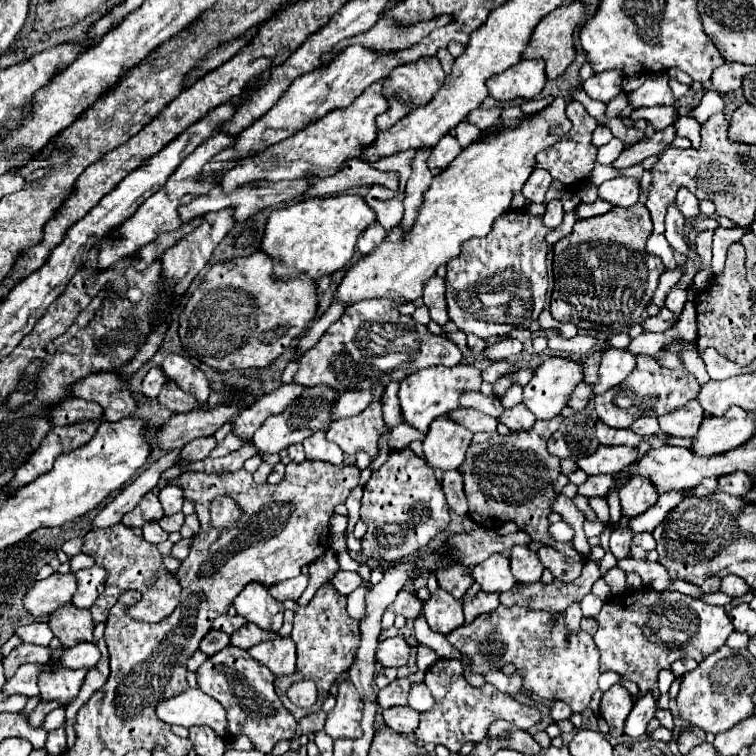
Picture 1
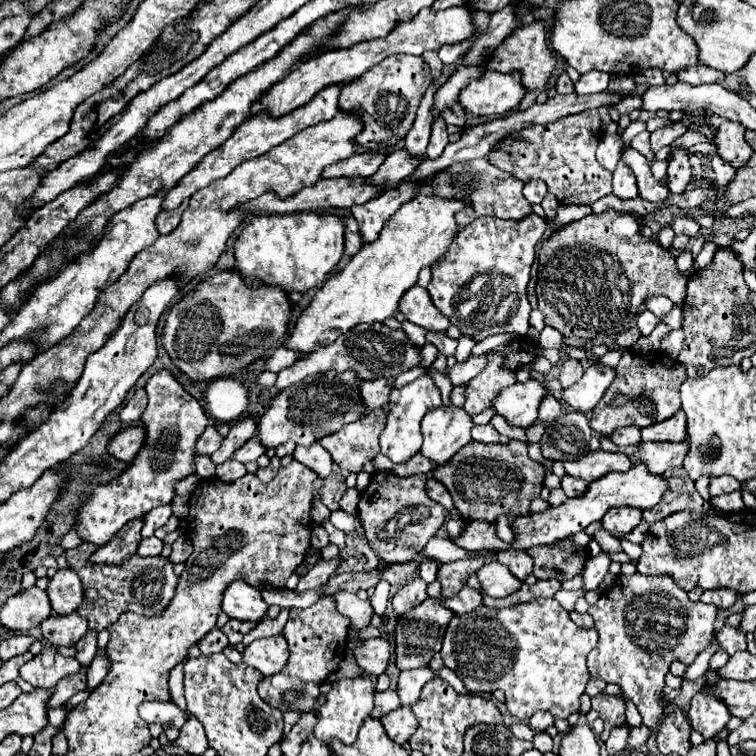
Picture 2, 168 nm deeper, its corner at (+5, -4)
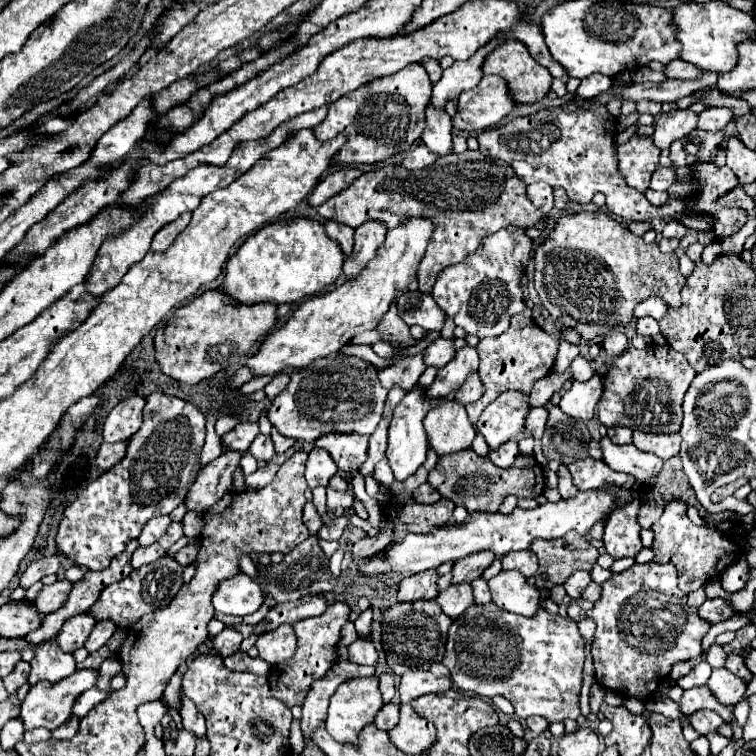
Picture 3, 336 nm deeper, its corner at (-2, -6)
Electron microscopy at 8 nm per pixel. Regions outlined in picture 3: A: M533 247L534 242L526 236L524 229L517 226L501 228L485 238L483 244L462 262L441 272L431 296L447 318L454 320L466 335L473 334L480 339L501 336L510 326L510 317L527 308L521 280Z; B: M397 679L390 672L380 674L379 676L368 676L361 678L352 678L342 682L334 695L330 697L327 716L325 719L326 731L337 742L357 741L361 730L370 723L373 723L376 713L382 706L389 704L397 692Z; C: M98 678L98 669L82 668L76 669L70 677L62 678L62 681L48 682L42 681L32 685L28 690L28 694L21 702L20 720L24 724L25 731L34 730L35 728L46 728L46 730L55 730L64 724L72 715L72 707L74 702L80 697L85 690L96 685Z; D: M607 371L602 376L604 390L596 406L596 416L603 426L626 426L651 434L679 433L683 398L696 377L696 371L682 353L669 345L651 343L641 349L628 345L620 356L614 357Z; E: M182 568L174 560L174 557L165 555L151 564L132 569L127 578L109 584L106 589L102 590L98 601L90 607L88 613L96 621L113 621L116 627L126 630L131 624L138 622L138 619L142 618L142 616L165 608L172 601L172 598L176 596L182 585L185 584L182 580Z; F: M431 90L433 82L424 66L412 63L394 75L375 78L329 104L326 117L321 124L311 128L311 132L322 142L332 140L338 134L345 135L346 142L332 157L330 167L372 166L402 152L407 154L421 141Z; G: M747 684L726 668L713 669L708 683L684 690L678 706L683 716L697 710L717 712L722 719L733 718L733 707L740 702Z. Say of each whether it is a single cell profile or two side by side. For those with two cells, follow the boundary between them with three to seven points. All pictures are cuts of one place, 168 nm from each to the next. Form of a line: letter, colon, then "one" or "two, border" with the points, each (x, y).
A: one
B: two, border (379, 677), (378, 689), (385, 703)
C: one
D: one
E: one
F: one
G: two, border (705, 685), (722, 704), (728, 705), (732, 709)

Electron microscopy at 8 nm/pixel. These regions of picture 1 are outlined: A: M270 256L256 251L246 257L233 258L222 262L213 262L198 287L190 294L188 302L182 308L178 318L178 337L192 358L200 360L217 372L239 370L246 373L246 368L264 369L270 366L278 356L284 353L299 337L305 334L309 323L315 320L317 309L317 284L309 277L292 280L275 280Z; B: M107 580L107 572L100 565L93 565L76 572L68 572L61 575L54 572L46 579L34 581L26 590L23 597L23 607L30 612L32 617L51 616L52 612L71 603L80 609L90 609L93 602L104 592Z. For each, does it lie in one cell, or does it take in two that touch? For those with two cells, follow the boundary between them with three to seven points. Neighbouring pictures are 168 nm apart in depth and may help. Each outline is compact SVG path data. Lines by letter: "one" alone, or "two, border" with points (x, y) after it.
A: one
B: two, border (73, 573), (76, 587), (71, 595), (71, 602)

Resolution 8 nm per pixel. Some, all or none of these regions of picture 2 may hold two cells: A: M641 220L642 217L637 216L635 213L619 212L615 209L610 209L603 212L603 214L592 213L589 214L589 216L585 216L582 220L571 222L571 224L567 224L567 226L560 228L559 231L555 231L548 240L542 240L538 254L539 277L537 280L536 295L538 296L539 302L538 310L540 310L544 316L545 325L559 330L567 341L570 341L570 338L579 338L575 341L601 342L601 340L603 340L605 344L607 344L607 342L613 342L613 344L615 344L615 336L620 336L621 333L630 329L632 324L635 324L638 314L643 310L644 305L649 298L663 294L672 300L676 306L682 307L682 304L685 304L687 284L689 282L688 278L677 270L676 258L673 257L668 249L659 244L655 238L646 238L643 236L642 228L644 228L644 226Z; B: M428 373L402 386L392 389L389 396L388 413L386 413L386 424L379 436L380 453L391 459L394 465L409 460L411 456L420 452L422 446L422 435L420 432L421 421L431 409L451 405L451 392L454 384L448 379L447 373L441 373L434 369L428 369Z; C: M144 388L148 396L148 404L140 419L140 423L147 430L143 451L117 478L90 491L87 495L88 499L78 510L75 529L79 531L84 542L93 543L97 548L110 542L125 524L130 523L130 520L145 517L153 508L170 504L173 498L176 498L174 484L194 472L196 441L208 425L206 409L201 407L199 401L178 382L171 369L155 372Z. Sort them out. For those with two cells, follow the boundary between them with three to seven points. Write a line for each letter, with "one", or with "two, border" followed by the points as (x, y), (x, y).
A: one
B: two, border (428, 372), (437, 386), (441, 401), (444, 404)
C: one

